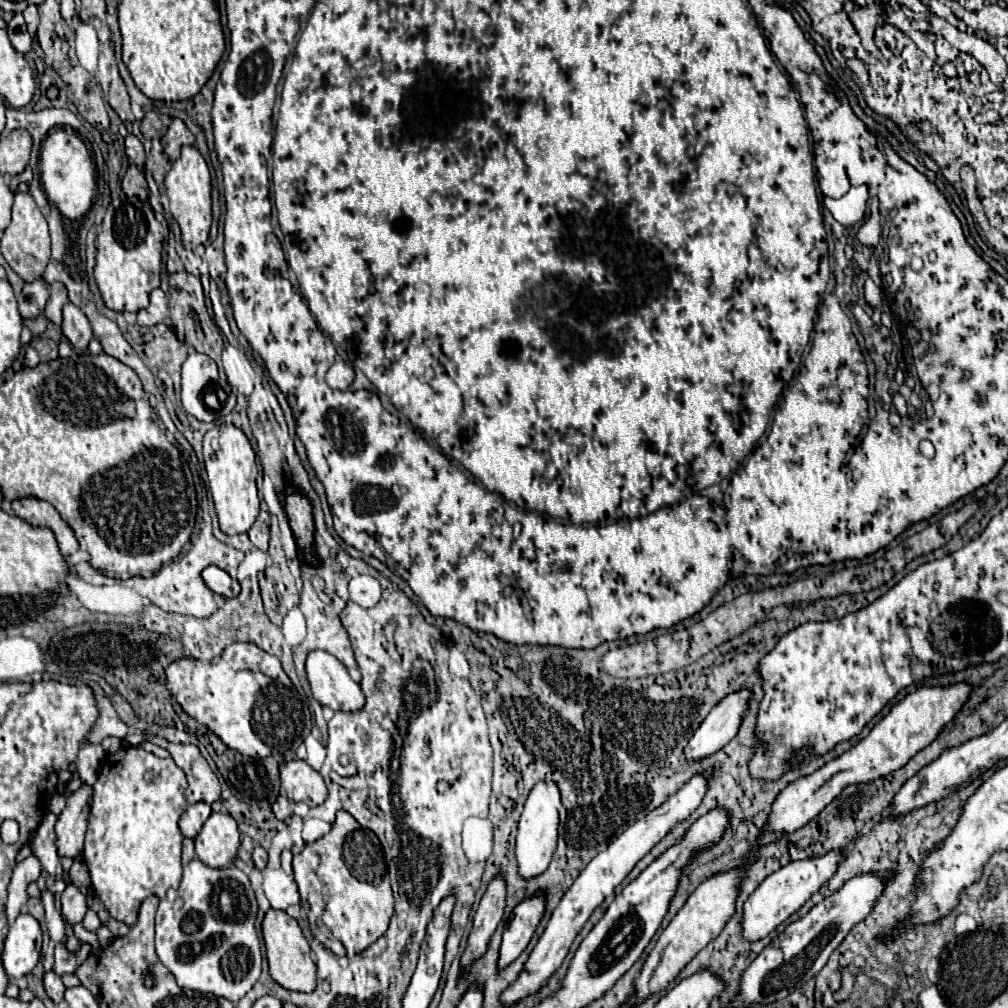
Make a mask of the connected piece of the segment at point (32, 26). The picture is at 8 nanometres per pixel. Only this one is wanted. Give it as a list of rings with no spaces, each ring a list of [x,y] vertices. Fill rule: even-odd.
[[[29,6],[25,12],[23,12],[23,16],[25,16],[25,22],[27,22],[27,30],[31,32],[31,36],[35,36],[35,30],[37,30],[37,26],[39,26],[39,12],[37,12],[37,6]]]

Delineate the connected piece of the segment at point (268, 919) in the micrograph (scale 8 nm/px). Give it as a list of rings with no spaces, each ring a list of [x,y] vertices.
[[[269,910],[263,918],[263,940],[267,948],[267,960],[271,976],[277,984],[295,992],[313,992],[317,986],[317,966],[311,958],[309,942],[305,940],[295,918],[287,916],[281,910]]]

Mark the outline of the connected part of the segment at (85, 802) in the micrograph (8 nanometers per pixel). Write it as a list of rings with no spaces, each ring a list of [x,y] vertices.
[[[57,782],[57,792],[65,796],[65,808],[55,822],[55,846],[61,858],[77,858],[83,852],[83,838],[91,808],[91,786],[83,784],[77,792],[69,792]]]

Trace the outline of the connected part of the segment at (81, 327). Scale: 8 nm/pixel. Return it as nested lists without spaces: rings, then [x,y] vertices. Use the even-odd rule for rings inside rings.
[[[67,302],[63,306],[61,328],[63,328],[63,334],[67,336],[67,340],[73,344],[73,348],[87,350],[87,344],[93,338],[91,324],[89,324],[87,316],[75,304],[71,304],[71,302]]]

